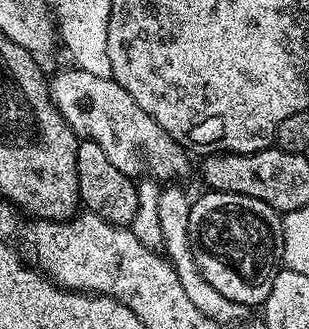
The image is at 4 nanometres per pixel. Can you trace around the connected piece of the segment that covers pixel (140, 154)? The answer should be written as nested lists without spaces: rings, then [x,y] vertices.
[[[78,69],[72,71],[59,71],[49,79],[51,89],[51,100],[55,102],[56,109],[65,117],[68,125],[74,129],[76,136],[80,140],[92,139],[101,149],[105,149],[105,155],[117,169],[128,173],[134,172],[134,167],[139,167],[144,163],[147,166],[146,174],[159,181],[183,181],[191,171],[191,159],[185,148],[177,140],[169,135],[161,125],[115,79],[105,77],[93,77],[93,73],[85,73]]]

